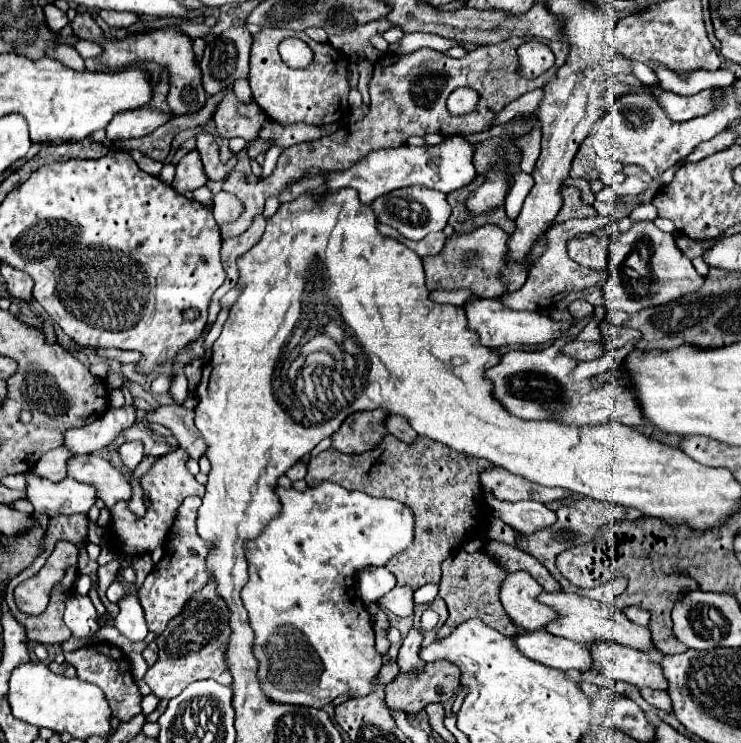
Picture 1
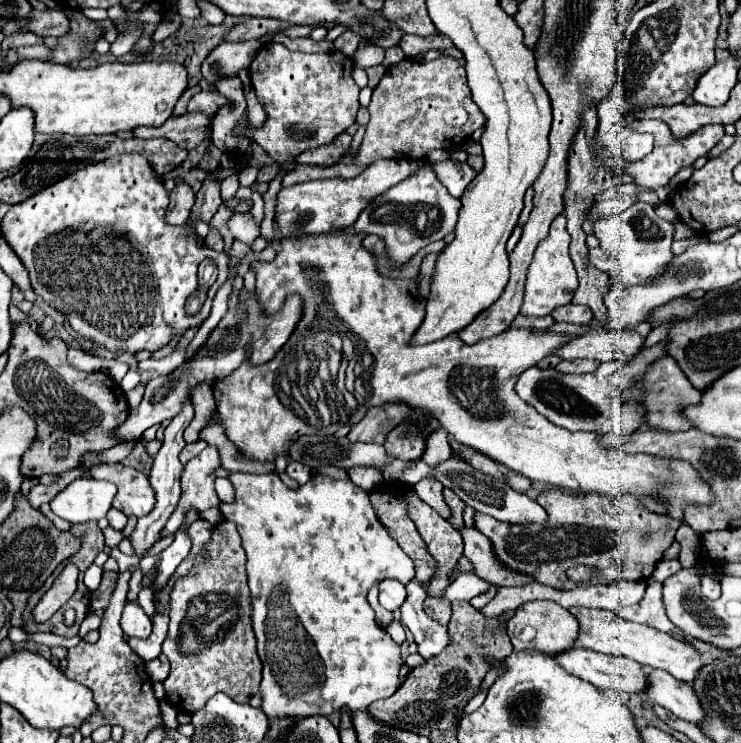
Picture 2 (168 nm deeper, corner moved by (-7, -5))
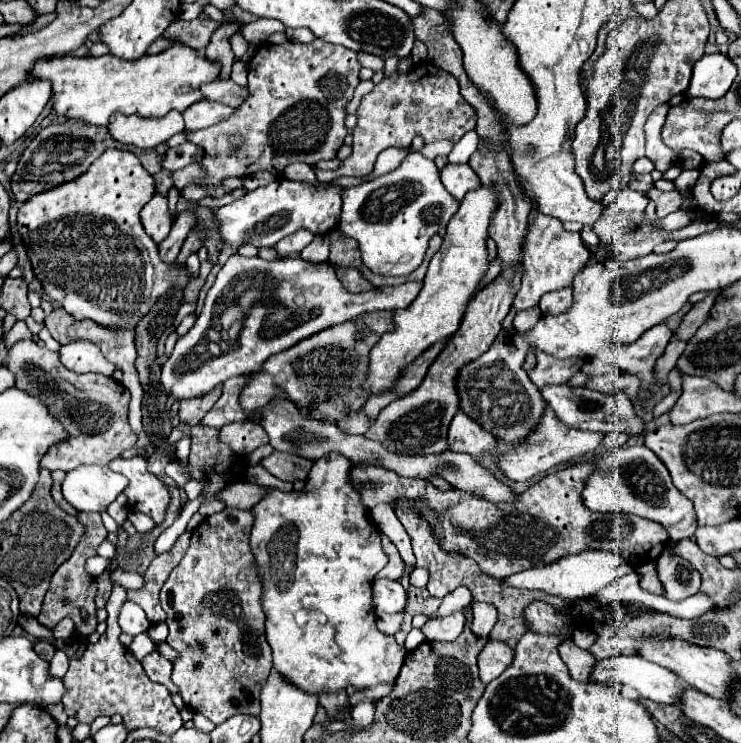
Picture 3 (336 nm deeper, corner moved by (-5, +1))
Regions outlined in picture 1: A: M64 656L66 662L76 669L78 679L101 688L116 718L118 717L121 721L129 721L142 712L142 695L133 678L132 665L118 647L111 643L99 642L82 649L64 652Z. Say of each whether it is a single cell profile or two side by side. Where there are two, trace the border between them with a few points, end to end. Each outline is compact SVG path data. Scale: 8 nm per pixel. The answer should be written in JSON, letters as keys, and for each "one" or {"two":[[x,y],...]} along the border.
{"A":"one"}

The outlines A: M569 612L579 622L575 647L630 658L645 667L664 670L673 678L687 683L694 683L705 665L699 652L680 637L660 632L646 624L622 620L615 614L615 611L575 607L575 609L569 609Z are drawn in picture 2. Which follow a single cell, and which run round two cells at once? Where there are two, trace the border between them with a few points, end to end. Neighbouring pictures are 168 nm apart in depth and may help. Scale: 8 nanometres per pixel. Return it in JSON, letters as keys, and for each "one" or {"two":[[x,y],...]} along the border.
{"A":"one"}

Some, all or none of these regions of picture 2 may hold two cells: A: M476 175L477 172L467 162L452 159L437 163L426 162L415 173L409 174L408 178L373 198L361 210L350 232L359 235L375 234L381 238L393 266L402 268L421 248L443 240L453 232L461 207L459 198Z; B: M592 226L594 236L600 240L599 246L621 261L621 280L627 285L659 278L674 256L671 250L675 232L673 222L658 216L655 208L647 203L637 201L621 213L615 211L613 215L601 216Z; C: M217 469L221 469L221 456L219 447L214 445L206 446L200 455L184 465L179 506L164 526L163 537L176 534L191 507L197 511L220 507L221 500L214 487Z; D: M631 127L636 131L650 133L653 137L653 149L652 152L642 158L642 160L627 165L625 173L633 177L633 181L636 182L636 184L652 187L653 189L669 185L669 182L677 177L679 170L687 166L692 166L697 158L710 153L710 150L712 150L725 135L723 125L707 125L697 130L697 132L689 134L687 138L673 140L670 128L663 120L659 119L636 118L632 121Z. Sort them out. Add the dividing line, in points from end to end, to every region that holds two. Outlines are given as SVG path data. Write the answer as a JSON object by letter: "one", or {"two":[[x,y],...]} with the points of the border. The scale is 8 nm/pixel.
{"A":{"two":[[431,163],[435,176],[458,199]]},"B":"one","C":"one","D":"one"}

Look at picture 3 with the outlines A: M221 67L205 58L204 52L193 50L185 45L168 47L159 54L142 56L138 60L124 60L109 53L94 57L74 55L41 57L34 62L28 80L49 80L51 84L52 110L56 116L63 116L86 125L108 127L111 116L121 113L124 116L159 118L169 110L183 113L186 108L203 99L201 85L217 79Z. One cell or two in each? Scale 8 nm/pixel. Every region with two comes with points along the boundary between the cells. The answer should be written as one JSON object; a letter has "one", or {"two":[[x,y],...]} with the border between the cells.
{"A":"one"}

